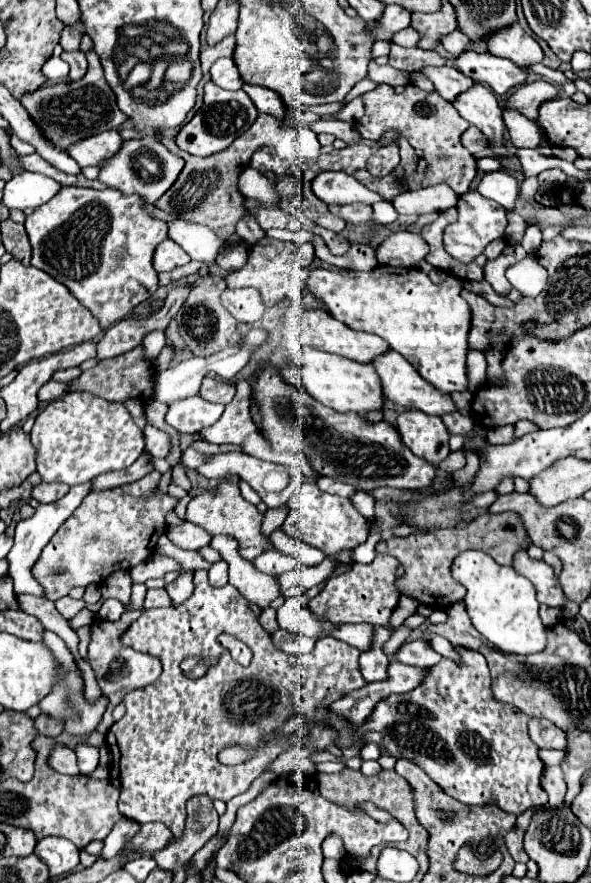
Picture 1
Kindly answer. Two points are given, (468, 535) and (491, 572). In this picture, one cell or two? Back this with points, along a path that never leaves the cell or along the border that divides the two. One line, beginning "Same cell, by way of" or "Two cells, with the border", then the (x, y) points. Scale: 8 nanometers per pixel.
Two cells, with the border (453, 563), (465, 551), (480, 551), (495, 559), (500, 566), (513, 565)

